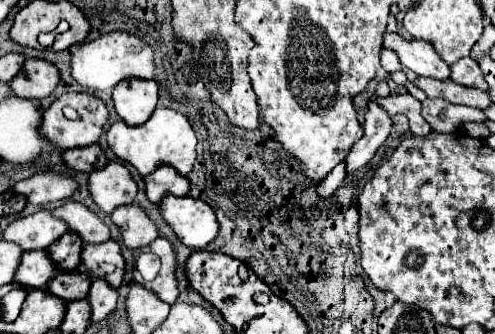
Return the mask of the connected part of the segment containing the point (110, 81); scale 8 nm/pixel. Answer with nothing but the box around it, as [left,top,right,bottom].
[71,32,155,90]

